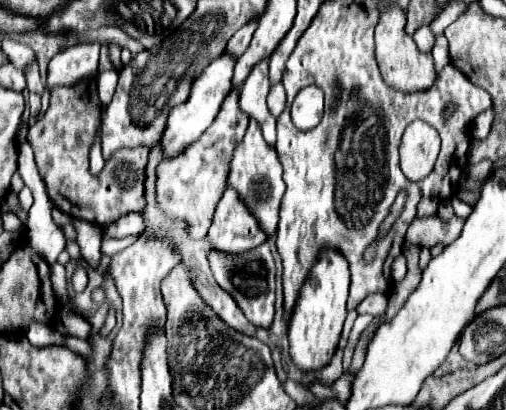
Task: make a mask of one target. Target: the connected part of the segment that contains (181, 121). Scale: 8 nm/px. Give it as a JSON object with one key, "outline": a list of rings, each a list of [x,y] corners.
{"outline":[[[227,54],[219,56],[217,60],[213,60],[199,78],[195,78],[193,86],[191,86],[191,94],[183,104],[177,104],[171,108],[169,118],[167,118],[167,128],[163,132],[163,140],[159,142],[161,146],[161,156],[163,158],[171,158],[177,156],[177,152],[183,152],[183,148],[187,148],[187,144],[193,144],[215,120],[221,102],[225,100],[225,96],[231,92],[231,76],[233,76],[233,64],[235,60]]]}

